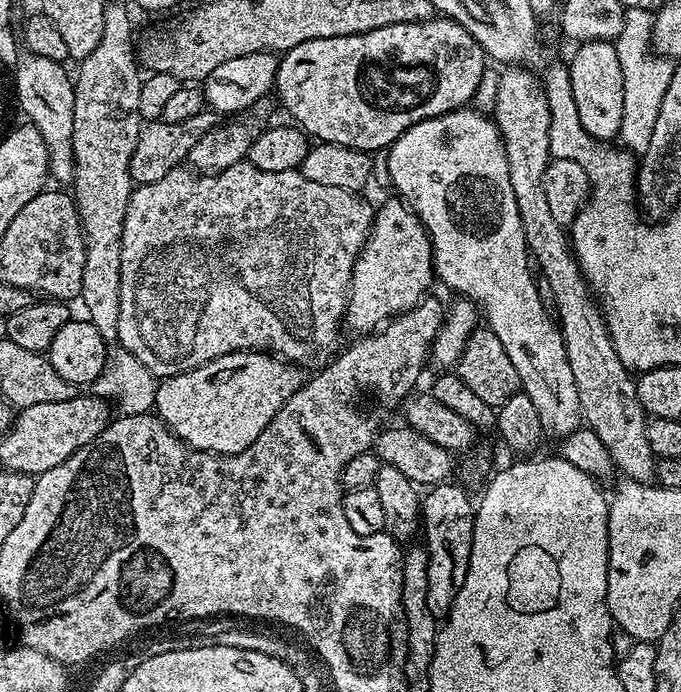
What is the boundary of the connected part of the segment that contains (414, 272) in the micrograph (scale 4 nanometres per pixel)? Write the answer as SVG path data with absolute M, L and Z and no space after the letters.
M391 198L381 208L375 209L372 228L368 232L366 242L354 262L352 286L348 289L348 308L344 312L343 323L352 334L372 334L376 329L387 324L394 316L401 316L420 300L429 295L428 287L434 284L432 267L432 240L428 236L424 224L405 201Z

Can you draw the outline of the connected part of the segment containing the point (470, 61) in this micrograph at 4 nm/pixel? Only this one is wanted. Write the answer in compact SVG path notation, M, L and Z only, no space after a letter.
M433 18L382 26L366 34L302 42L280 56L274 92L280 95L285 110L309 137L321 144L350 146L376 154L379 148L391 148L410 126L465 107L475 97L485 71L486 57L474 37L458 22Z

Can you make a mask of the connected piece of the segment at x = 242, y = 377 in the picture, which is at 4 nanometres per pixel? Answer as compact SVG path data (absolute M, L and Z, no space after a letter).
M231 352L222 354L202 366L189 372L179 372L173 376L165 376L157 386L155 415L164 421L182 443L198 449L200 452L216 452L220 456L238 454L266 430L266 426L282 410L286 398L290 398L306 376L297 365L271 352Z

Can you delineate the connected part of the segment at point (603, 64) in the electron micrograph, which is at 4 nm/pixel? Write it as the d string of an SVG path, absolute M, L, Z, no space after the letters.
M586 40L573 54L568 64L570 86L574 90L574 106L578 106L578 118L582 126L598 142L612 142L619 137L619 127L622 126L623 80L621 67L618 64L618 54L611 40Z

